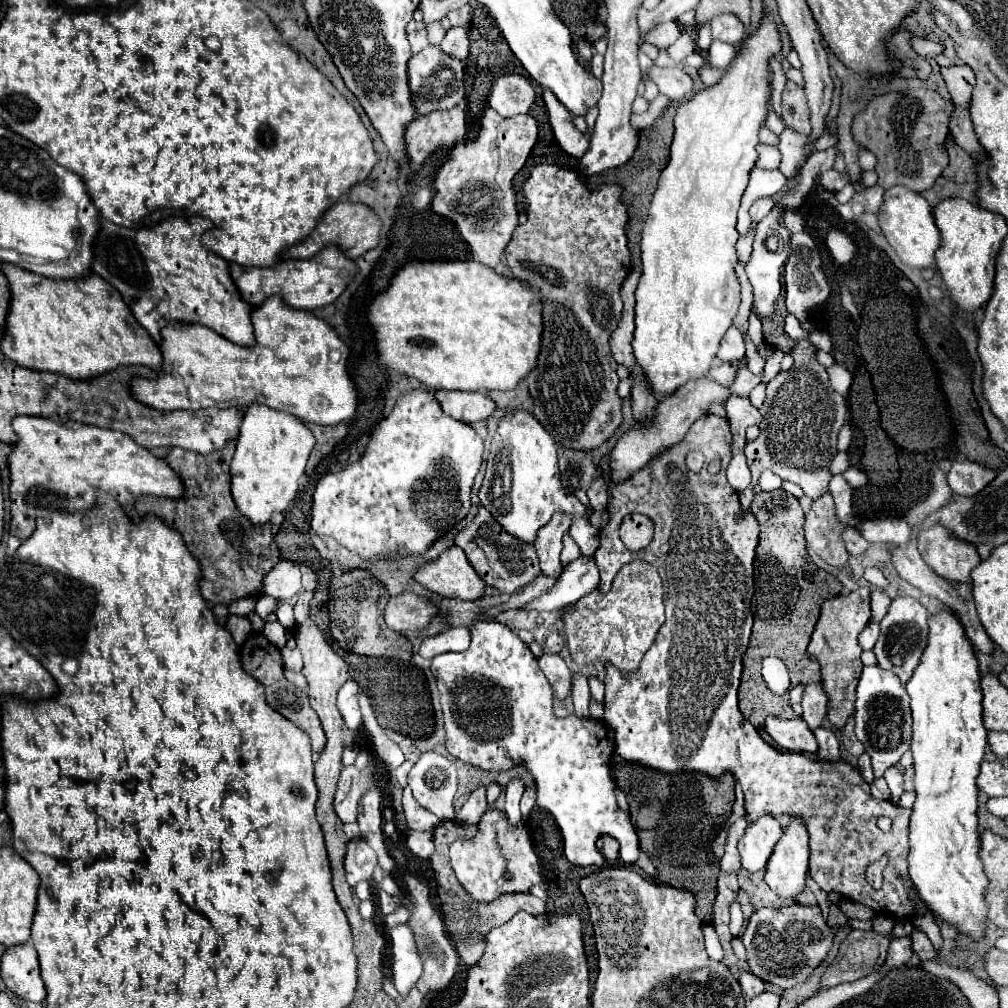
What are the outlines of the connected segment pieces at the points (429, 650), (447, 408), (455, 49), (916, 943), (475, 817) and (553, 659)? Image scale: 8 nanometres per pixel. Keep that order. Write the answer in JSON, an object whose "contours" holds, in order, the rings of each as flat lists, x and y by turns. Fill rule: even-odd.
{"contours":[[[454,627,454,629,440,633,440,635,424,639,422,647,420,647,420,655,432,659,440,653,466,651,468,647,470,647,470,629,468,627]],[[434,391,434,397,442,411,458,421,486,421,496,413,496,405,484,393,464,393,464,391]],[[452,27,440,43,440,49,458,61,464,61,468,57,468,47,470,47,470,41,462,27]],[[915,930,911,933,911,937,913,950,920,955,920,959,922,959,922,961,930,961,930,959,934,959,936,951,934,951,934,947,932,947,930,939,926,937,926,933]],[[480,785,476,791,472,791,472,795,470,795,468,801,460,807,460,811,456,811,454,823,458,823,458,825,460,825,460,823,462,823,462,825,476,825,486,809,488,809,486,789,484,789,484,785]],[[544,653,540,657,540,669,544,671,546,679,552,685,552,697,566,699,572,689,572,677,570,677,570,669,564,663,564,659,556,653]]]}

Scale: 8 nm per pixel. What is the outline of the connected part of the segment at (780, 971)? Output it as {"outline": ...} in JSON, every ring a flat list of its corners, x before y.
{"outline":[[788,905,788,907,760,907,752,913,752,917,746,923,744,929,744,947,746,947,746,961,750,965,750,971,760,977,762,981,768,981,772,985,778,985,782,989,790,989,794,985,806,983,808,977,812,977,814,969,828,957,828,951,832,947,834,935,826,921,822,919,822,911,818,905]]}

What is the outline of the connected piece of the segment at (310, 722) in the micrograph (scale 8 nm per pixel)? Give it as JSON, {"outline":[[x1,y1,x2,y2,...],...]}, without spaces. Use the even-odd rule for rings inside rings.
{"outline":[[250,635,246,639,246,643,242,645,240,649,240,657,242,657,242,667,246,673,250,673,252,677,256,677,264,687,266,687,266,699,270,703,272,709,276,709,280,715,284,715,286,719,290,719,292,723,296,723,302,731,306,731,310,735,310,741,312,741,312,749,316,753,322,753,324,745,326,745,326,735,324,735,324,729,320,725,320,719,316,715,316,711,310,707,308,703,308,695,294,687,286,677,284,677,284,667,282,667,282,655,280,655,280,649,274,647,272,643,268,643,264,637,260,635]]}

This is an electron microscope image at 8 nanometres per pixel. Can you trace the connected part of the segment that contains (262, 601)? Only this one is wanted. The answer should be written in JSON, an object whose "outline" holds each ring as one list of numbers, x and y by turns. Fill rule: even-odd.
{"outline":[[264,595,264,597,260,597,260,599,256,601,256,613,258,613,262,619,266,619,270,613,276,613,278,603,280,603,278,599]]}

